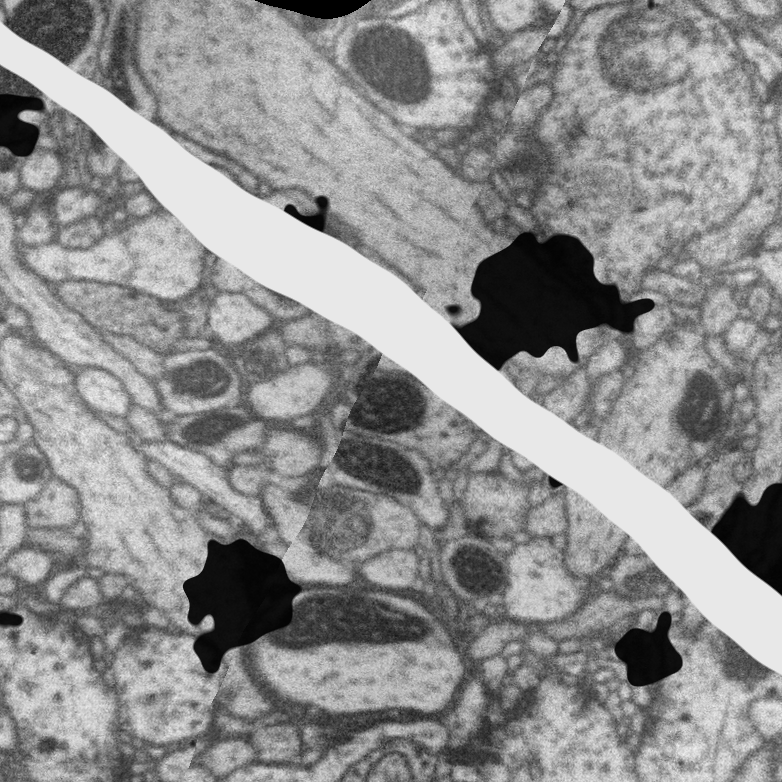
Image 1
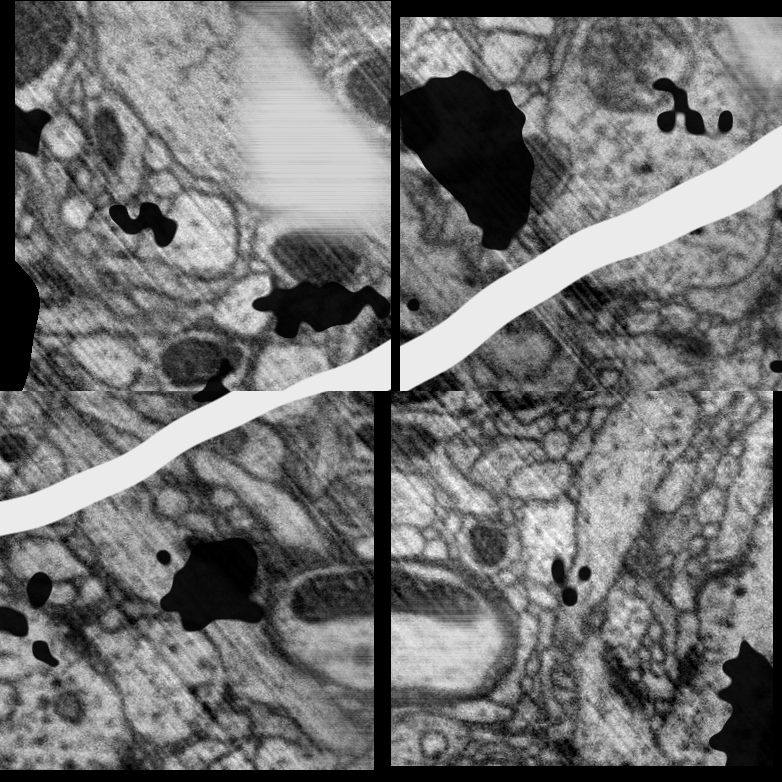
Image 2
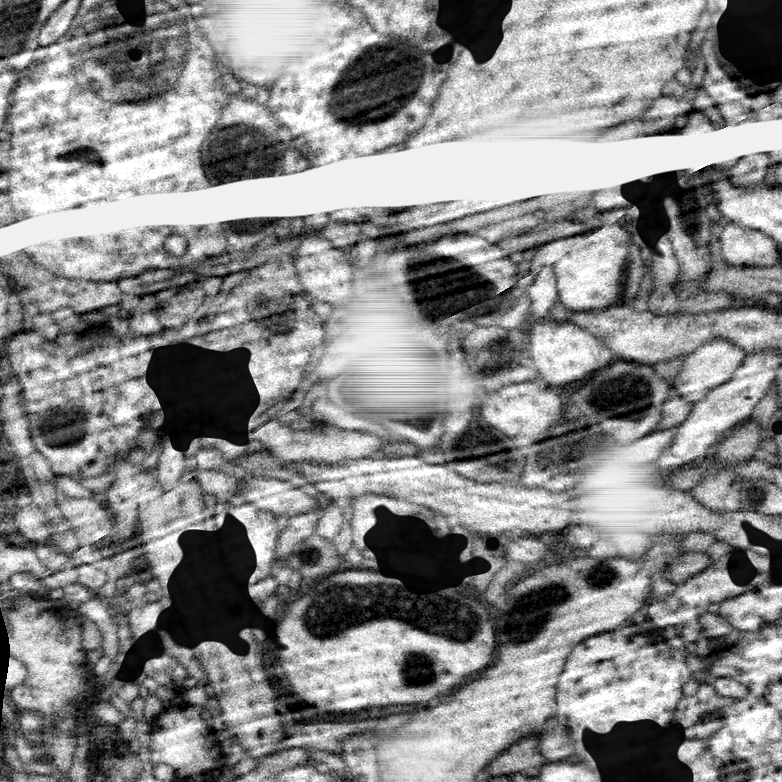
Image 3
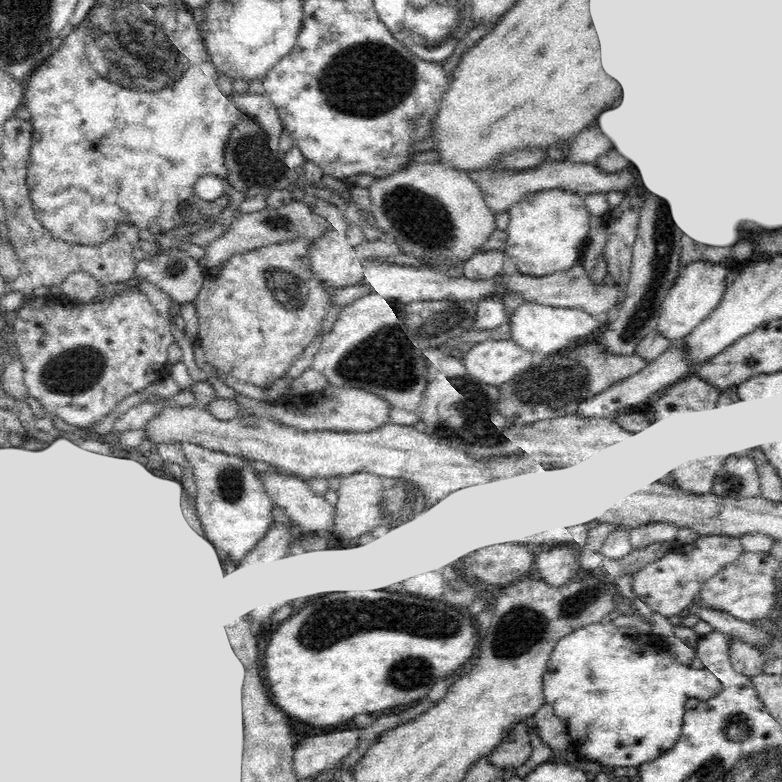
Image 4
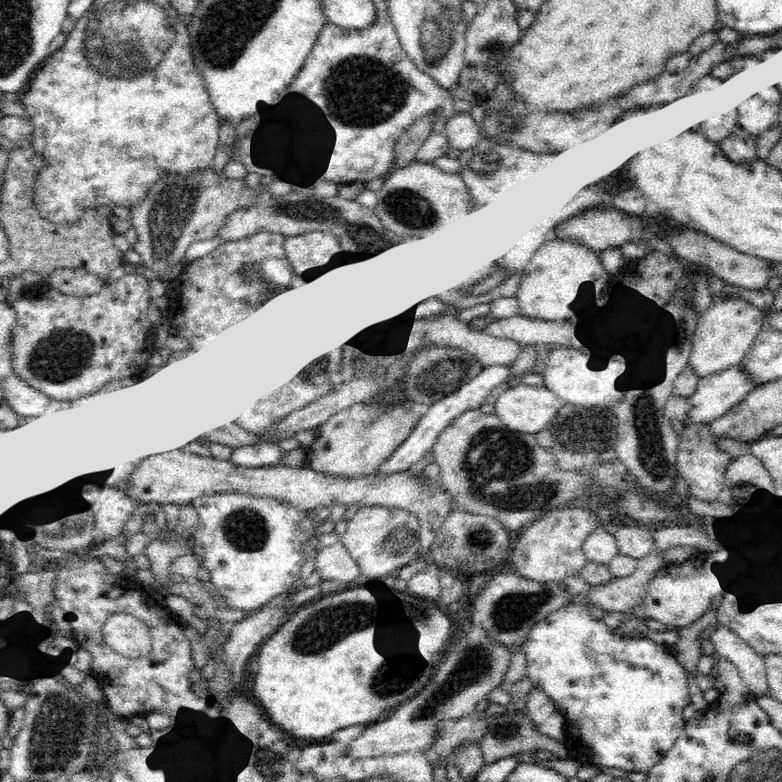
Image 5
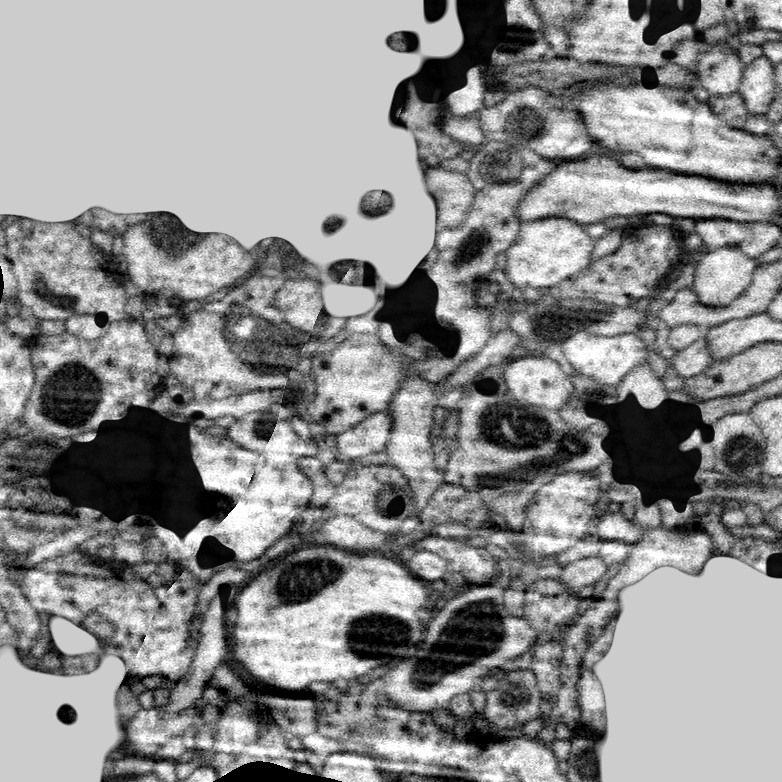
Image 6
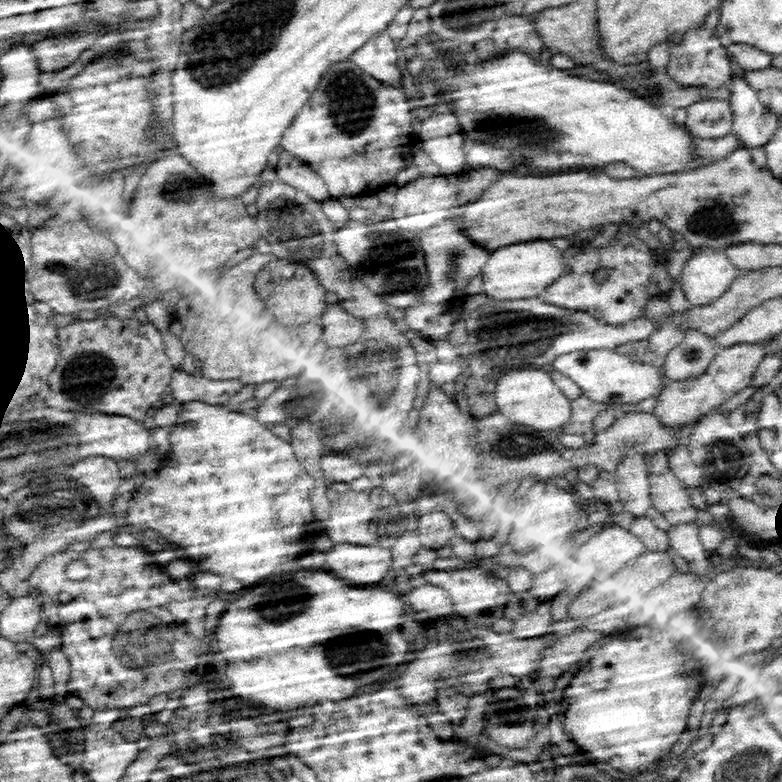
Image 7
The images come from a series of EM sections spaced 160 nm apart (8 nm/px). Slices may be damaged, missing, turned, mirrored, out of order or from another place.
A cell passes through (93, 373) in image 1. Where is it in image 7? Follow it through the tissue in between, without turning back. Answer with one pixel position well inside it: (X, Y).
(708, 277)

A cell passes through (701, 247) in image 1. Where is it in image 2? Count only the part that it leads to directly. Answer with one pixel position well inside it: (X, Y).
(731, 303)

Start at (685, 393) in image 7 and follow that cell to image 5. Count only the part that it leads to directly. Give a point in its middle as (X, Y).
(751, 421)

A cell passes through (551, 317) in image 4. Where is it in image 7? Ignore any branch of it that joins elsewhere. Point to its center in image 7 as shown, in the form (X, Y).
(605, 377)

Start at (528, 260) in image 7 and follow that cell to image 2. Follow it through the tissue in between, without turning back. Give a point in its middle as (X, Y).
(198, 236)

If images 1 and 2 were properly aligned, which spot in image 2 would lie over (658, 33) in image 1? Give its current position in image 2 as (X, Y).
(645, 43)

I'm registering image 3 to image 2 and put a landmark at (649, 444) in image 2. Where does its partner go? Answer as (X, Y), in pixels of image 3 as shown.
(119, 486)

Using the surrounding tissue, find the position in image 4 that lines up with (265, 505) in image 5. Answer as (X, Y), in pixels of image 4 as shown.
(248, 453)

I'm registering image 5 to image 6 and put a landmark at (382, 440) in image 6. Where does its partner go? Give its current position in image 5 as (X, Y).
(385, 481)

